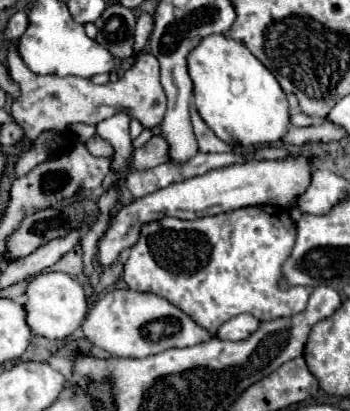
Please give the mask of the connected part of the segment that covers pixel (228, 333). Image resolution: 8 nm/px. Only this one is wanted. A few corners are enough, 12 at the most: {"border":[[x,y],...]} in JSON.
{"border":[[251,314],[227,320],[219,330],[221,340],[245,340],[259,326]]}

